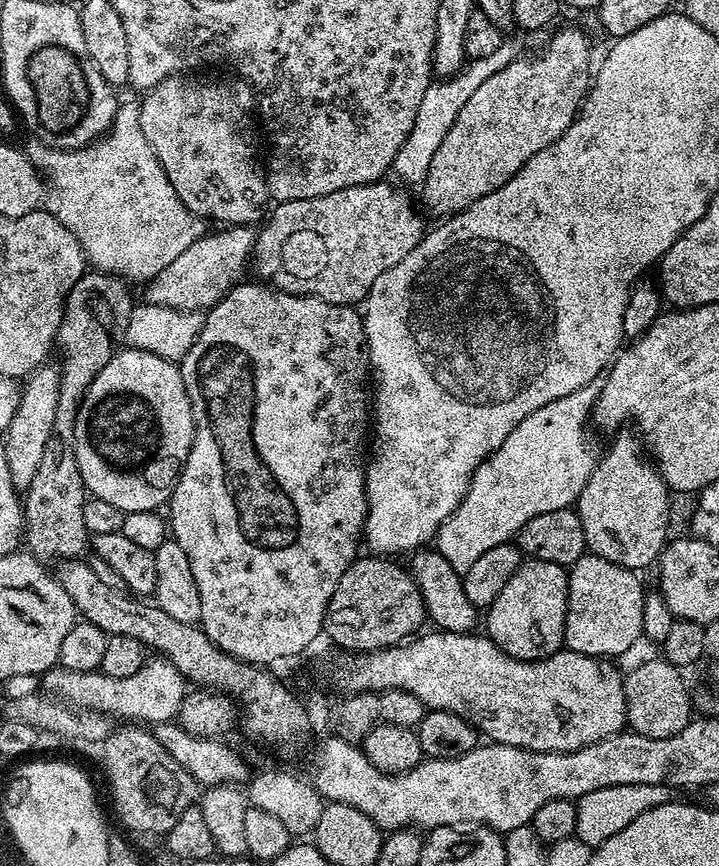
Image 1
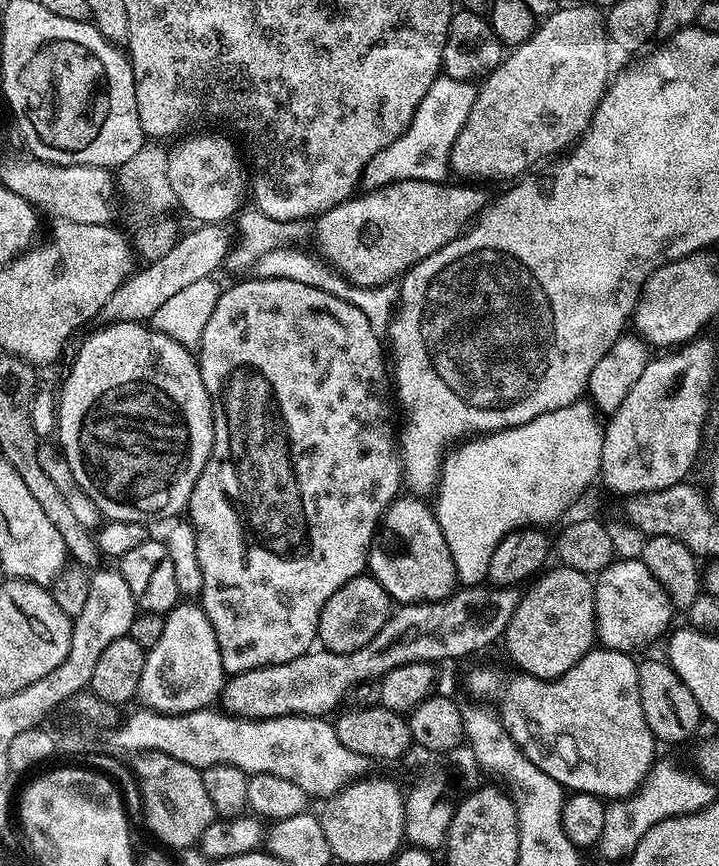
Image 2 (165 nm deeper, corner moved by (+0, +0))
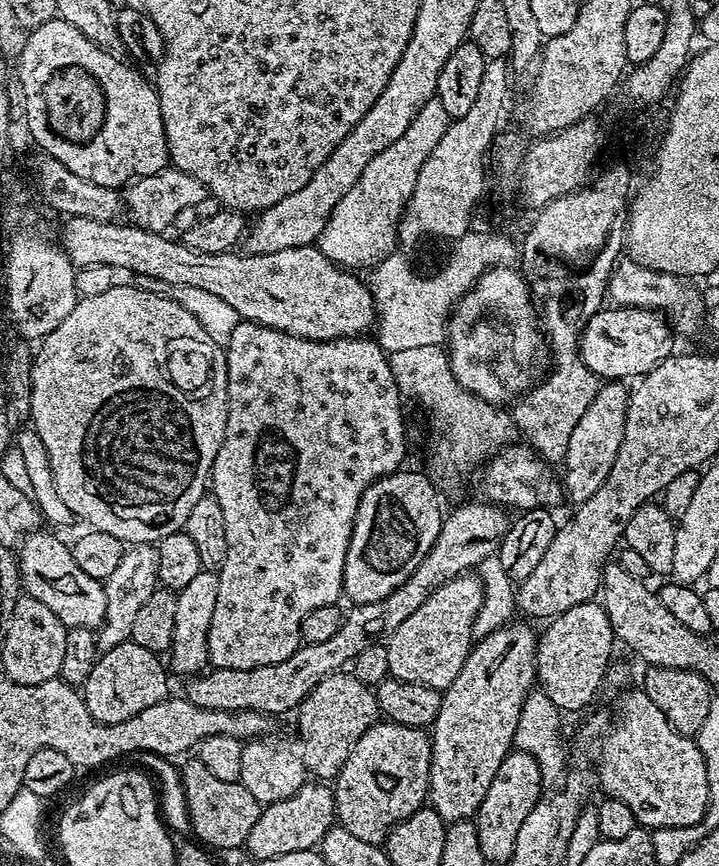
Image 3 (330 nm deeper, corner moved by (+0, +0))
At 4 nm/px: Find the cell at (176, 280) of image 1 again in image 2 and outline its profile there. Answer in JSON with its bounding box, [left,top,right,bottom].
[258,247,398,338]

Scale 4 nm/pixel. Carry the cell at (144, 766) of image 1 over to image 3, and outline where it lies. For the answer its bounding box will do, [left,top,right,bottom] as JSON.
[180,759,262,850]

